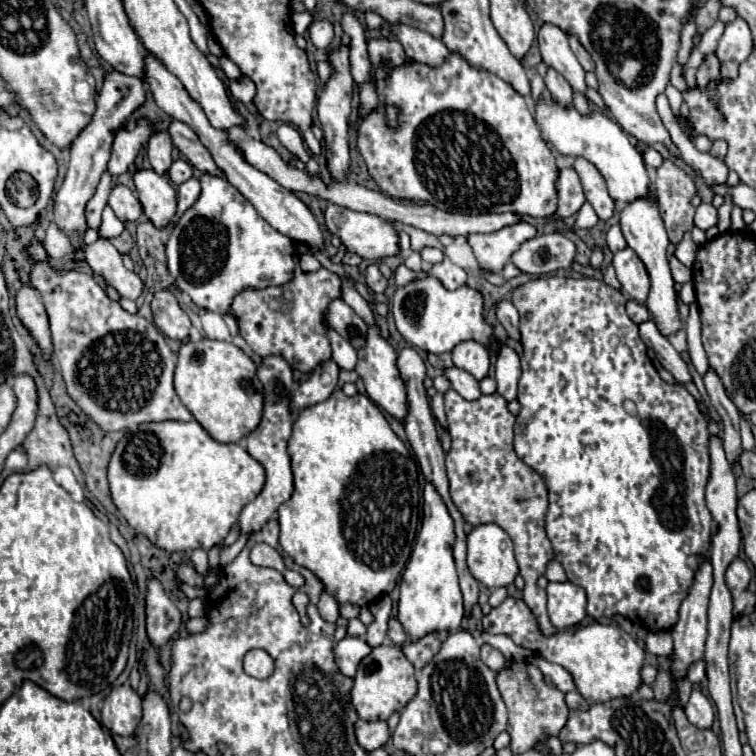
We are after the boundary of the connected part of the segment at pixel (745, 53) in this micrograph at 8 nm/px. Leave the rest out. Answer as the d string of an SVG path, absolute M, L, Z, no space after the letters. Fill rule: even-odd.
M737 17L733 23L725 27L725 33L717 45L715 55L721 63L721 73L717 81L733 81L733 77L737 77L741 61L745 61L745 57L749 57L751 51L753 51L751 29L745 19Z

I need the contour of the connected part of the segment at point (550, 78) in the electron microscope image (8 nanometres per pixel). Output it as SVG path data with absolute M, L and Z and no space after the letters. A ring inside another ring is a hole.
M547 69L547 75L545 75L545 85L549 89L549 93L553 97L557 97L557 101L561 101L561 105L573 105L573 91L571 91L571 85L555 71L555 69Z

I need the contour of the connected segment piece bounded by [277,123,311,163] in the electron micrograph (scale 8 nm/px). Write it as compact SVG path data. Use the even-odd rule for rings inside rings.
M287 123L279 125L277 137L279 137L279 141L281 141L297 159L301 159L303 163L307 163L307 161L311 159L311 155L307 153L307 149L305 149L305 145L303 145L303 139L301 139L299 131L297 131L293 125L287 125Z

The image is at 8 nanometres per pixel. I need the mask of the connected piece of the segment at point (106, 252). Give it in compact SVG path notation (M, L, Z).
M99 237L95 243L87 245L83 251L85 251L87 265L95 273L105 277L105 281L109 285L113 285L119 291L121 297L127 297L127 299L135 301L143 293L143 281L139 279L137 273L127 271L123 267L121 255L109 239Z

